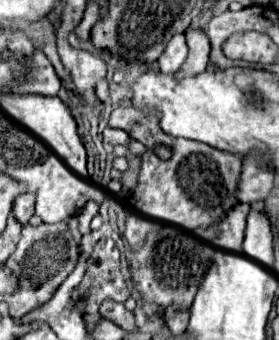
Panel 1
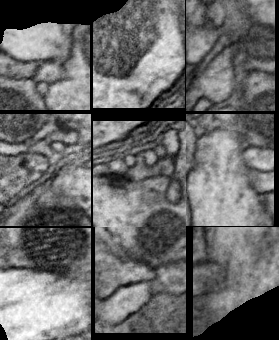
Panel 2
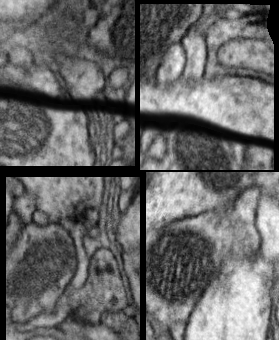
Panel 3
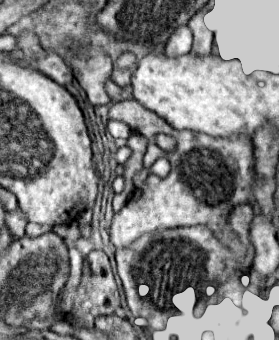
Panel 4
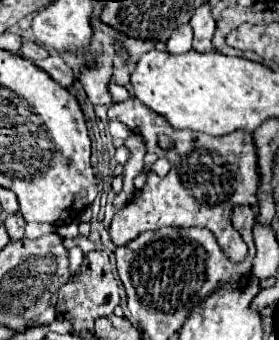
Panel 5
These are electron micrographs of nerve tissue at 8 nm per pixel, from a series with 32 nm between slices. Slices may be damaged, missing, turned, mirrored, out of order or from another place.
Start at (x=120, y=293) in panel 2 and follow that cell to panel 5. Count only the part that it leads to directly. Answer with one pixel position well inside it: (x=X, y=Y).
(x=269, y=252)

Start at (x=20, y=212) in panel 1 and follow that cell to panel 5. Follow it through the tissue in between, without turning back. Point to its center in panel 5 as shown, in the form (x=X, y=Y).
(x=15, y=224)

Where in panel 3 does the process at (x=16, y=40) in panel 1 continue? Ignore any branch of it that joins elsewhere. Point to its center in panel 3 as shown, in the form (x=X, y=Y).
(x=19, y=57)

